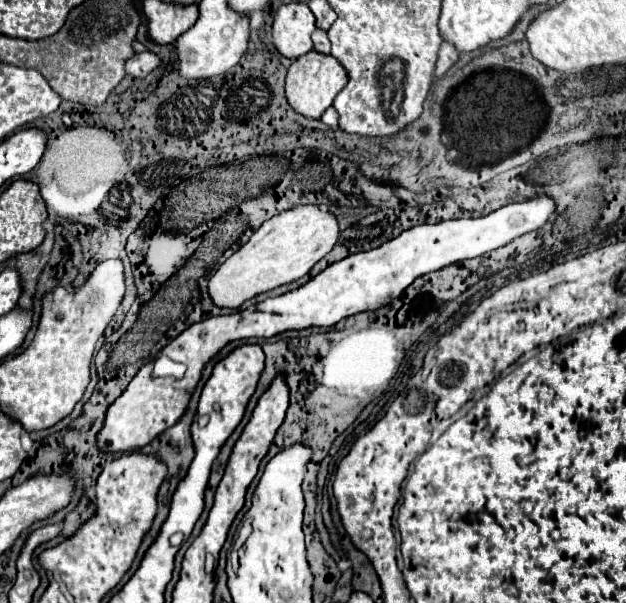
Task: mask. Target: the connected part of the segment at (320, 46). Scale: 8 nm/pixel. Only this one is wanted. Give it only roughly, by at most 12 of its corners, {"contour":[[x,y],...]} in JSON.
{"contour":[[315,30],[313,50],[315,52],[329,54],[327,32]]}

